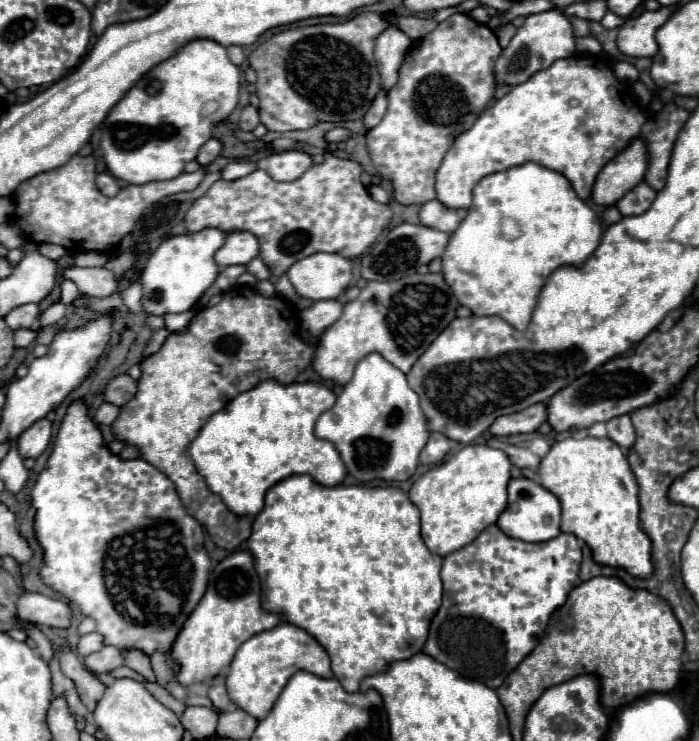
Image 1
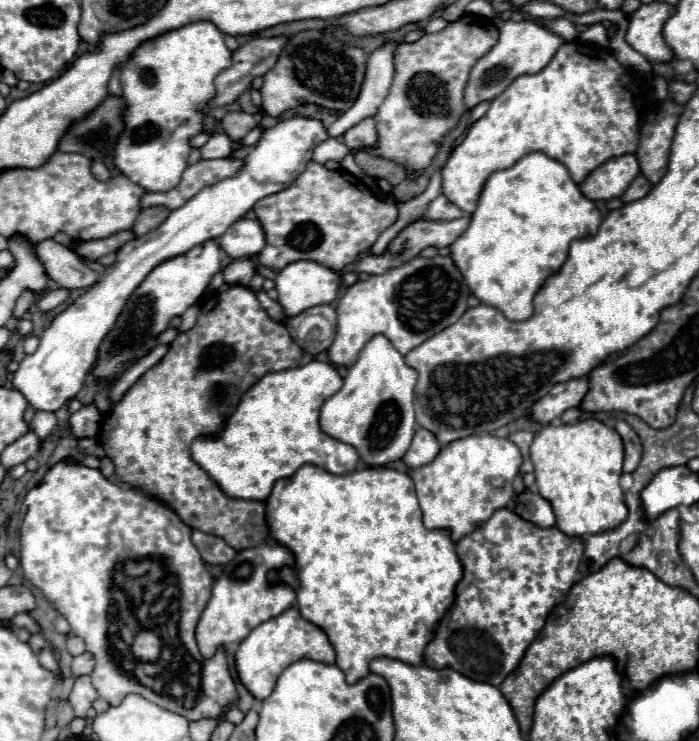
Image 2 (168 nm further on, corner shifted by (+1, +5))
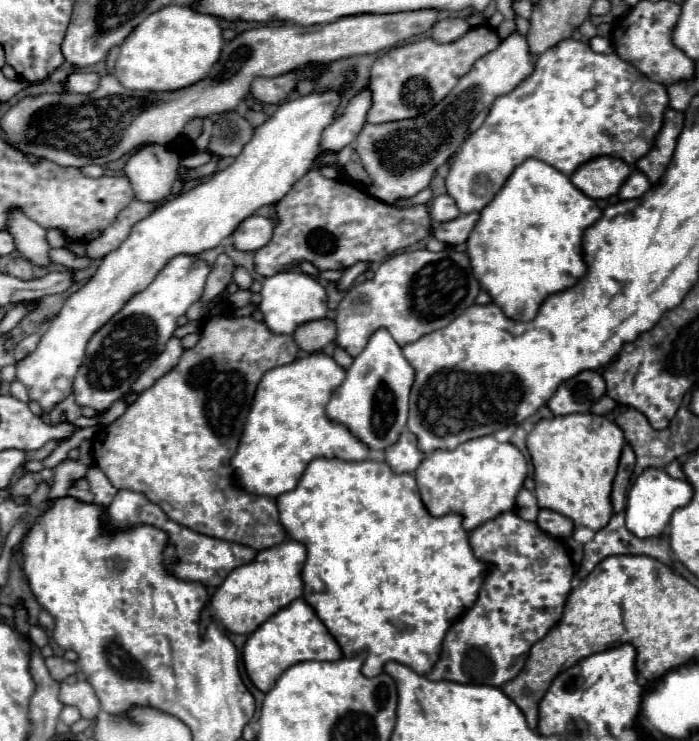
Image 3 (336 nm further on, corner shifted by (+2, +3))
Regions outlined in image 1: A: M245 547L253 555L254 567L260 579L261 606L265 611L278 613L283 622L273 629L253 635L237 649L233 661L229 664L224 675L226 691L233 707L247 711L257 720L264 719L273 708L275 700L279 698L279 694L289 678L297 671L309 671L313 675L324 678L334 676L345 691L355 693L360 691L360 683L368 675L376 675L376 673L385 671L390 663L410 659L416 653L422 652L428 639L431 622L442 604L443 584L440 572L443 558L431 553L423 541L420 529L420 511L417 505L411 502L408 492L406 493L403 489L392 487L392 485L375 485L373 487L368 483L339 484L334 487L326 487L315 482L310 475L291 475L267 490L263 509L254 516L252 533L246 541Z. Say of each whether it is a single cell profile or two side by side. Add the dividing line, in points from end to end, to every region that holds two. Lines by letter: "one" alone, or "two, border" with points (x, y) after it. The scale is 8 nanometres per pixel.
A: two, border (283, 621), (291, 622), (306, 630), (326, 650), (333, 675)

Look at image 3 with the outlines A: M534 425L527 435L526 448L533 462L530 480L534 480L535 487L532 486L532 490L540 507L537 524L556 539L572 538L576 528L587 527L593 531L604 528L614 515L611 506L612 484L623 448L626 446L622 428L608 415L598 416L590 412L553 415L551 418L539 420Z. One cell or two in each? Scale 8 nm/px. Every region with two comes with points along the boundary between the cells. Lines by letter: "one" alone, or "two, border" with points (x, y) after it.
A: two, border (540, 509), (548, 508), (566, 516), (574, 524), (575, 528)

